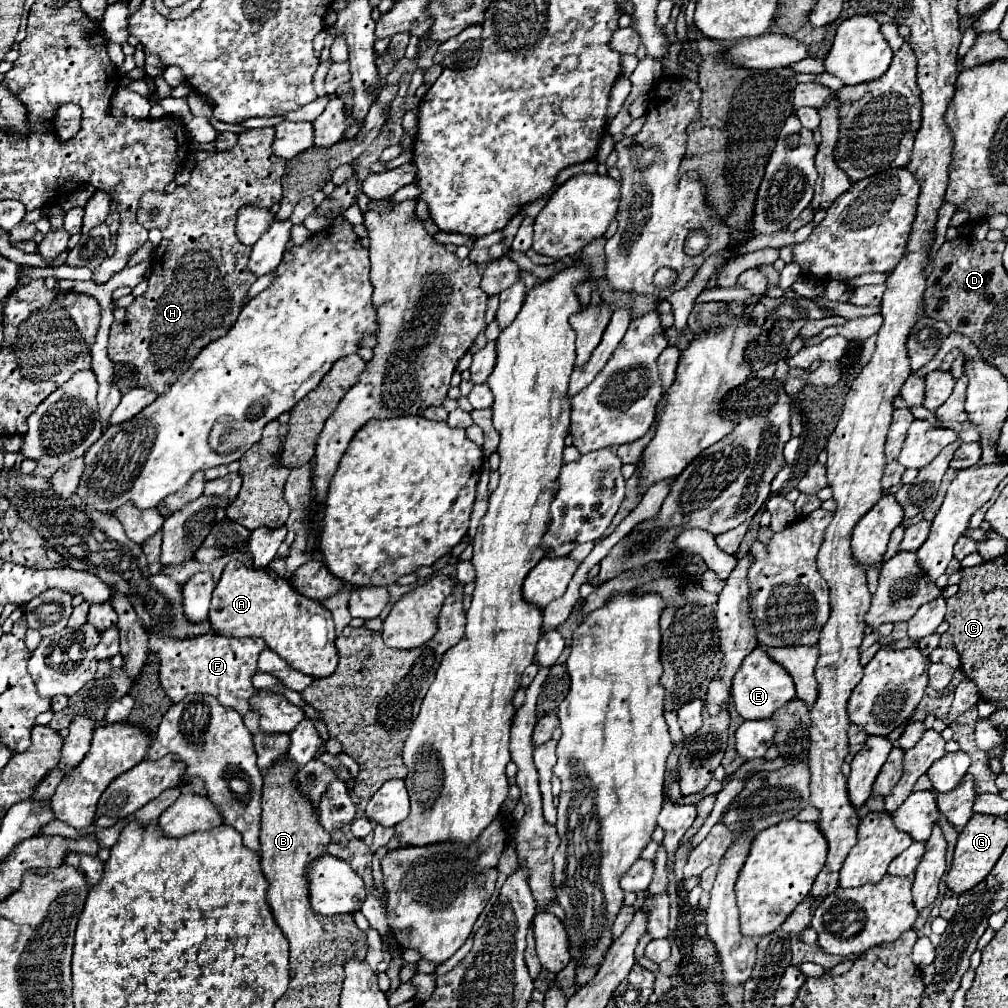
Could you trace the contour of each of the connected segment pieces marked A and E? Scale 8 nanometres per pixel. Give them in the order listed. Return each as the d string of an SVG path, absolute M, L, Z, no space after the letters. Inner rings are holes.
M230 561L212 593L212 631L224 637L260 637L288 665L312 677L328 677L338 665L334 647L334 621L318 601L312 601L290 587L290 583L270 569L256 569L252 561Z
M756 647L746 659L742 661L740 671L734 675L732 683L732 699L736 705L736 711L744 719L768 719L776 709L780 709L784 703L796 697L792 677L786 673L784 667L774 663L762 647Z

